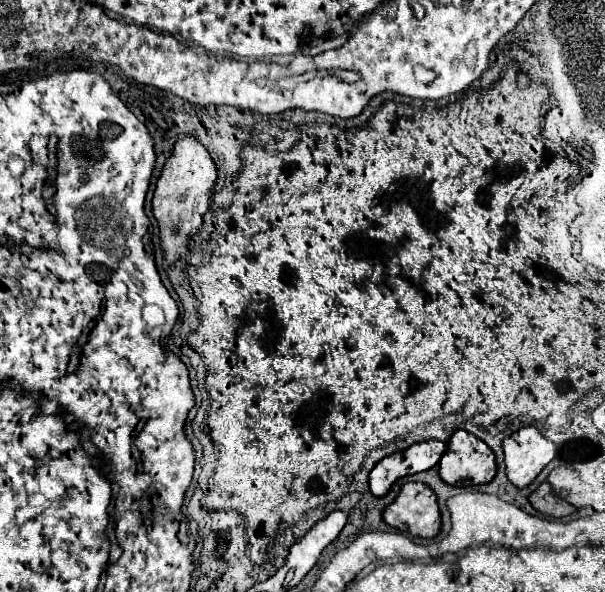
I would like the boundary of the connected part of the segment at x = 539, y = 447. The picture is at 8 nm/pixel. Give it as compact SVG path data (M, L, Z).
M522 427L516 433L512 433L508 439L504 439L504 457L506 457L506 477L516 487L528 487L538 473L556 457L556 445L542 437L542 433L534 427Z

